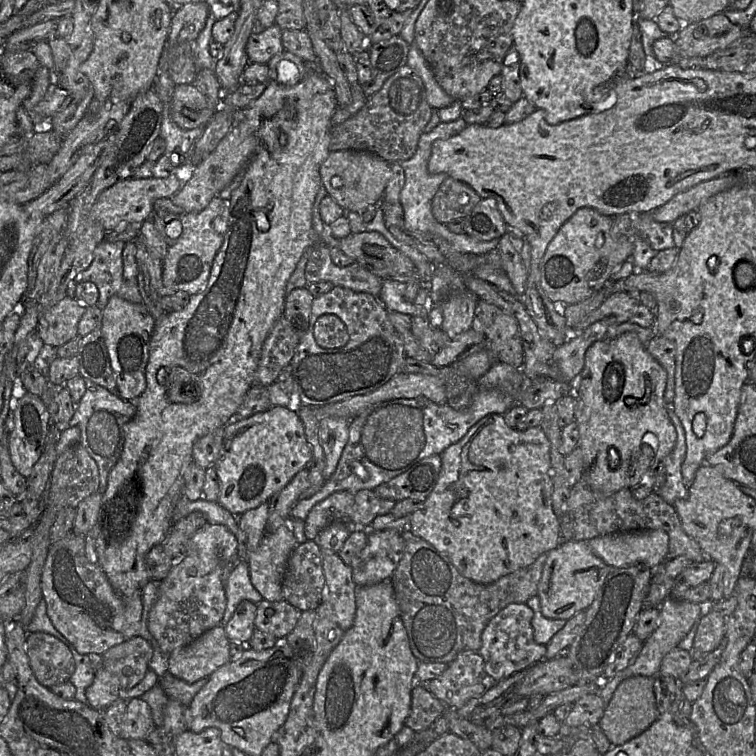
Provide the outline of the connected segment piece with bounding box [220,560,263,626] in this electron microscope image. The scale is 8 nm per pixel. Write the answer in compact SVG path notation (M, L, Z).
M239 560L231 569L225 581L226 608L220 625L230 621L237 605L243 600L258 604L263 600L250 580L249 567L246 560Z

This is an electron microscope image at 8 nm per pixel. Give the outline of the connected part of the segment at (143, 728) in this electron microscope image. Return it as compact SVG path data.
M141 698L127 701L127 709L121 726L121 737L125 740L146 740L156 725L149 705Z

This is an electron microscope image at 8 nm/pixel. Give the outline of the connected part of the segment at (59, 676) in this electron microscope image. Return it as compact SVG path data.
M45 632L28 633L25 648L30 667L41 685L51 688L70 680L75 660L61 640Z

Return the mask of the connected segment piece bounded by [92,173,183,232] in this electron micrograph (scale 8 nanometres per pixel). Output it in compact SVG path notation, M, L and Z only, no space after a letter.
M174 173L167 178L129 178L116 182L102 191L92 207L92 216L107 231L130 223L142 223L151 218L153 203L160 198L175 195L183 184L183 173Z

